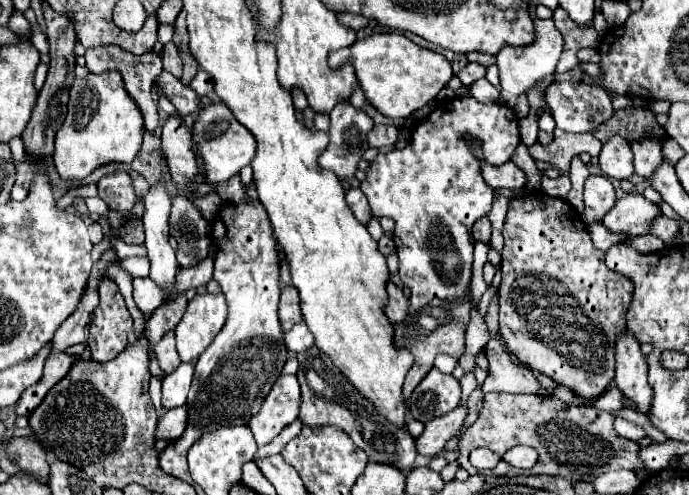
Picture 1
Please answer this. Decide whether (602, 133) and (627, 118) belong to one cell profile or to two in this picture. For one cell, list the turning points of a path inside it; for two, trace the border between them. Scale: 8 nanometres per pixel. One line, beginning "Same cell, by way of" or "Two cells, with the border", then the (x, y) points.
Same cell, by way of (615, 127)

